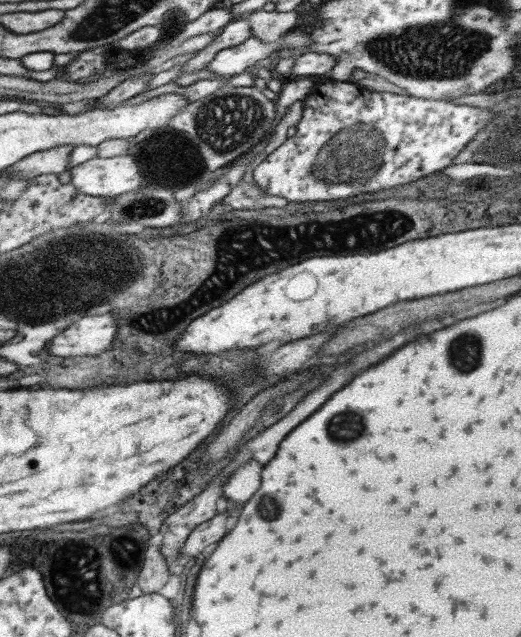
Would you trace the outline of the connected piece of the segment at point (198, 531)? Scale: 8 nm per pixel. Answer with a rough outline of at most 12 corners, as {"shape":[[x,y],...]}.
{"shape":[[227,513],[195,526],[178,554],[196,556],[225,535]]}

